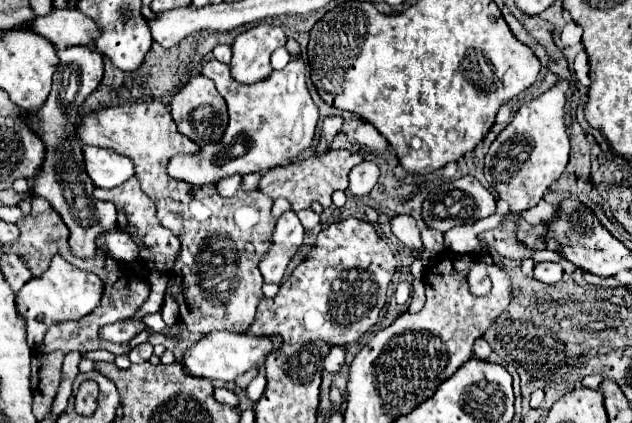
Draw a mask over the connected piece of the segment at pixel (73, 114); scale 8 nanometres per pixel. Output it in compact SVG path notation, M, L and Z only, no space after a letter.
M69 46L57 52L59 66L53 76L53 88L47 98L47 104L37 110L41 116L41 124L29 124L29 120L21 120L33 132L37 132L45 144L45 160L41 164L41 172L33 176L31 198L45 198L63 222L69 228L69 246L73 256L77 258L91 258L97 254L95 238L107 230L117 228L117 212L113 202L99 202L93 196L93 182L85 172L85 160L81 152L81 140L77 140L77 124L79 124L79 110L77 106L99 86L103 78L103 58L97 50L89 46Z

